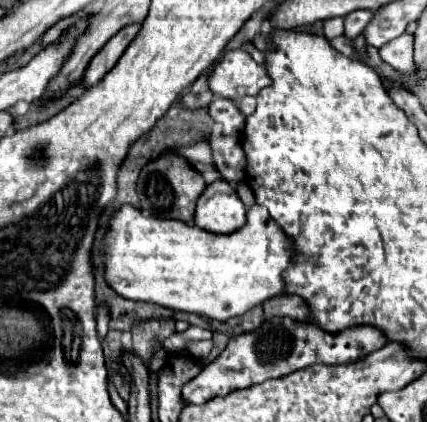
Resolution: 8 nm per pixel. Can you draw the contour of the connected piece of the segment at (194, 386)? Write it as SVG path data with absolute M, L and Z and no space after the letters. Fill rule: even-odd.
M276 317L276 319L264 321L258 329L250 333L234 337L216 361L202 367L202 371L184 385L182 395L186 403L200 405L216 395L226 395L228 391L234 391L234 389L244 389L244 387L262 383L266 379L276 379L292 371L304 369L308 365L318 365L318 363L348 365L370 355L372 351L382 349L386 343L388 339L384 339L384 333L378 327L364 325L364 327L344 329L338 335L332 335L308 323L300 323L288 317L282 317L282 319Z

